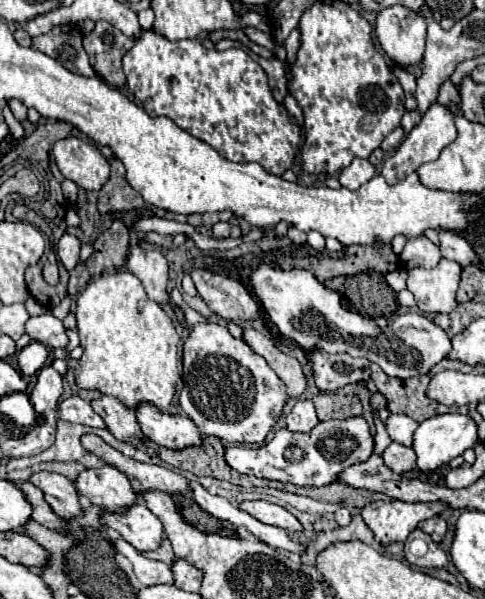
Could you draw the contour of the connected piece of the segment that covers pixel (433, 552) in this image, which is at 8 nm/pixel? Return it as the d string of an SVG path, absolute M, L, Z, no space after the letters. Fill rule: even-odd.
M415 529L415 531L409 535L409 539L405 541L405 559L407 559L411 565L427 567L427 569L445 569L445 567L447 567L447 555L445 555L445 551L439 549L437 543L435 543L427 533L423 533L421 529ZM413 537L421 537L421 539L427 541L427 545L429 545L427 555L423 555L423 557L415 557L415 555L409 553L409 543L411 543Z

